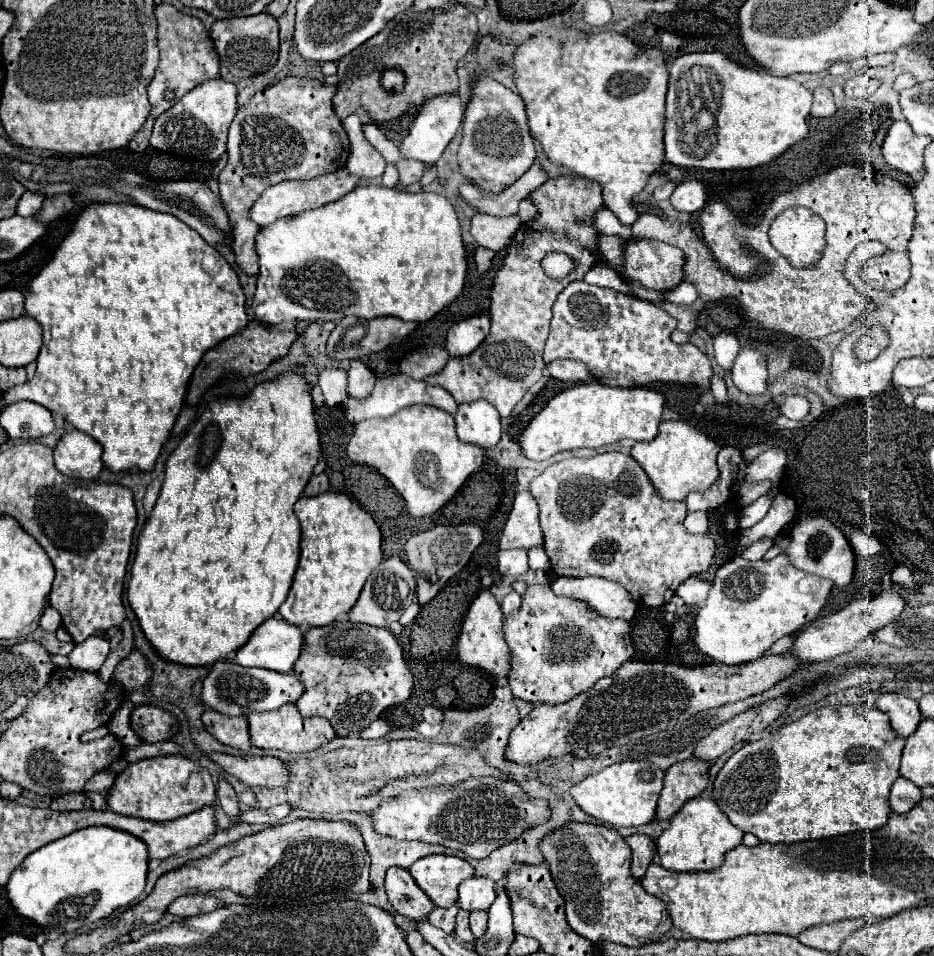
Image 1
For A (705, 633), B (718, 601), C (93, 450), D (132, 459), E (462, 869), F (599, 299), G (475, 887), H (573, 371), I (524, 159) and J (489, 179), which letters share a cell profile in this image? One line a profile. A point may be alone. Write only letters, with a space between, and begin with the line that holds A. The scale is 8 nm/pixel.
A B
C
D
E
F
G
H
I J

